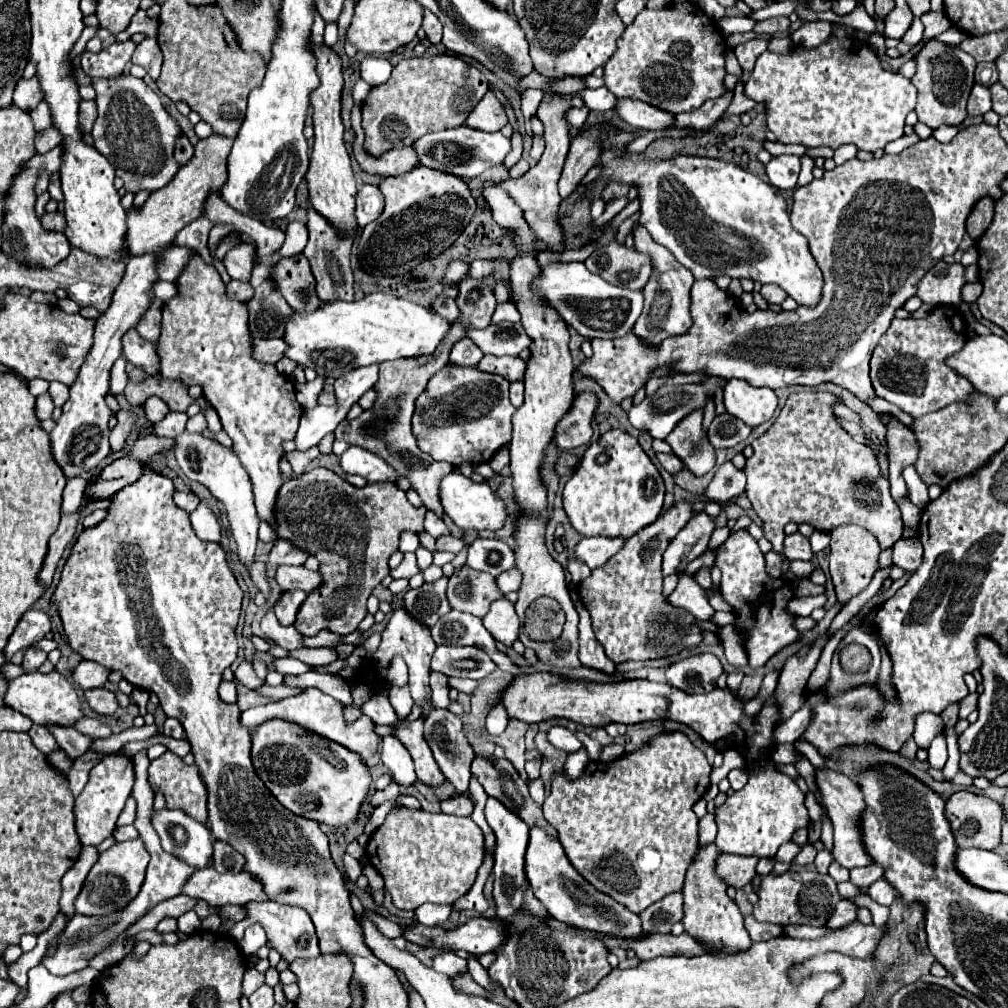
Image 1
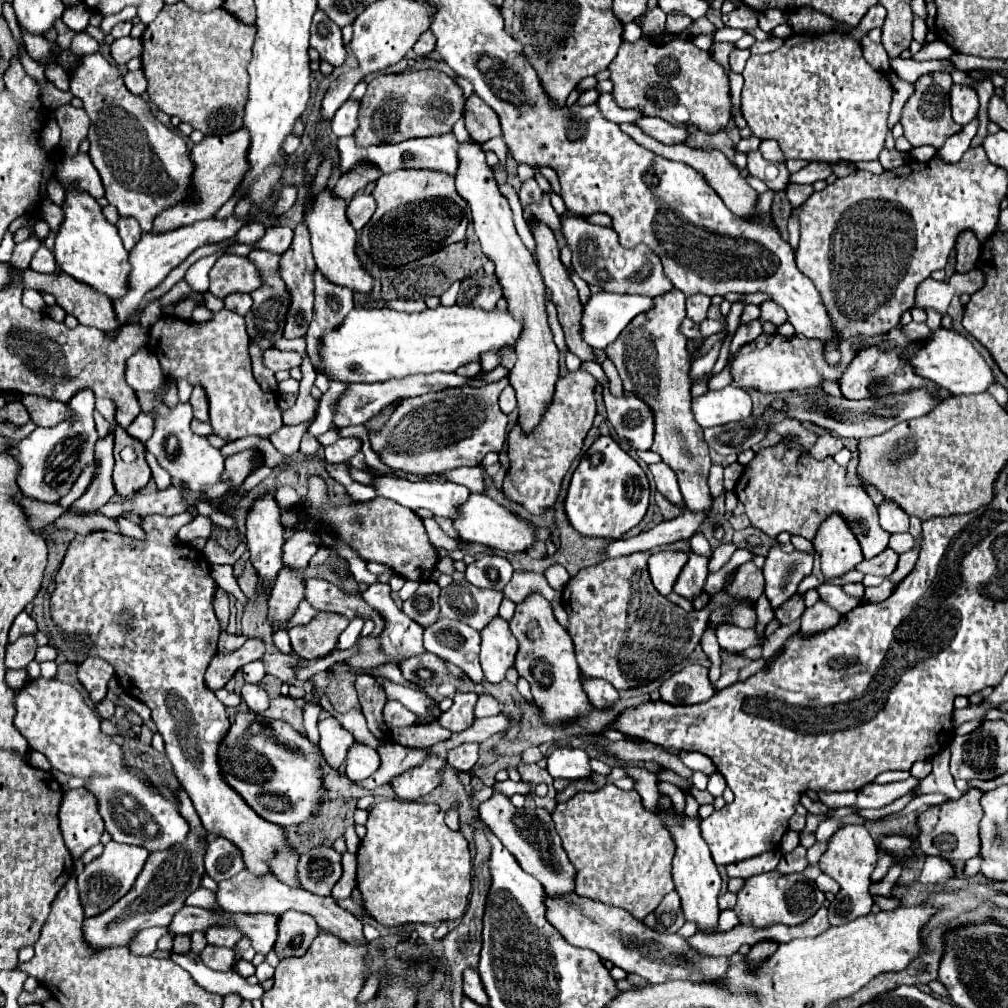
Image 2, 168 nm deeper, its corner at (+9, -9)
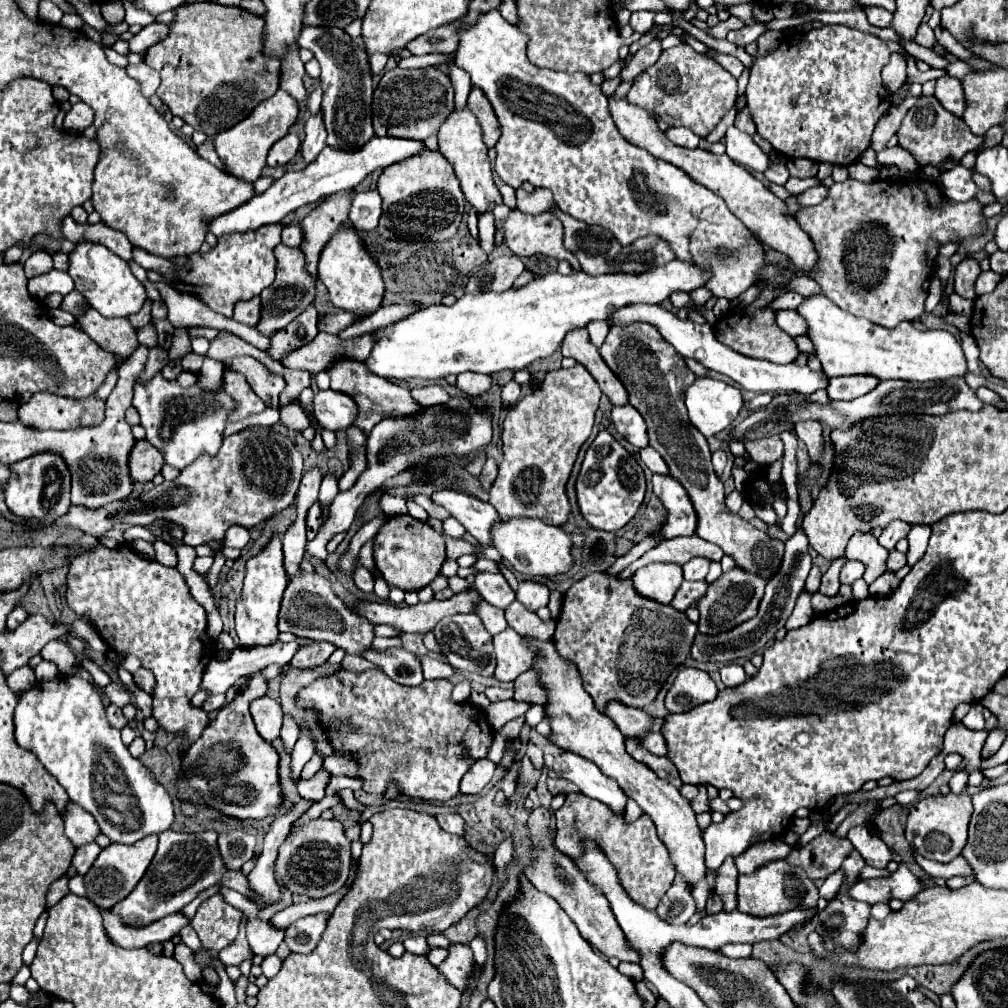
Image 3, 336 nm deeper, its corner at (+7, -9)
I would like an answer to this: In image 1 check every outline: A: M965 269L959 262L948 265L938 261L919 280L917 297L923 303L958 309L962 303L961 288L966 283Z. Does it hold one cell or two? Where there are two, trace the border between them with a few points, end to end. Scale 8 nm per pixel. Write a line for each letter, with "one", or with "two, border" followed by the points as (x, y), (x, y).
A: one

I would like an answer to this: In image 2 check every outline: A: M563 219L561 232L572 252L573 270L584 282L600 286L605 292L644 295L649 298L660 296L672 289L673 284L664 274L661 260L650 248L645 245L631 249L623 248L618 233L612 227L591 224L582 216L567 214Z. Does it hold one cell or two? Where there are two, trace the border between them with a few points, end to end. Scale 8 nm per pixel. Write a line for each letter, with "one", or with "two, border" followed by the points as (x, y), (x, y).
A: one

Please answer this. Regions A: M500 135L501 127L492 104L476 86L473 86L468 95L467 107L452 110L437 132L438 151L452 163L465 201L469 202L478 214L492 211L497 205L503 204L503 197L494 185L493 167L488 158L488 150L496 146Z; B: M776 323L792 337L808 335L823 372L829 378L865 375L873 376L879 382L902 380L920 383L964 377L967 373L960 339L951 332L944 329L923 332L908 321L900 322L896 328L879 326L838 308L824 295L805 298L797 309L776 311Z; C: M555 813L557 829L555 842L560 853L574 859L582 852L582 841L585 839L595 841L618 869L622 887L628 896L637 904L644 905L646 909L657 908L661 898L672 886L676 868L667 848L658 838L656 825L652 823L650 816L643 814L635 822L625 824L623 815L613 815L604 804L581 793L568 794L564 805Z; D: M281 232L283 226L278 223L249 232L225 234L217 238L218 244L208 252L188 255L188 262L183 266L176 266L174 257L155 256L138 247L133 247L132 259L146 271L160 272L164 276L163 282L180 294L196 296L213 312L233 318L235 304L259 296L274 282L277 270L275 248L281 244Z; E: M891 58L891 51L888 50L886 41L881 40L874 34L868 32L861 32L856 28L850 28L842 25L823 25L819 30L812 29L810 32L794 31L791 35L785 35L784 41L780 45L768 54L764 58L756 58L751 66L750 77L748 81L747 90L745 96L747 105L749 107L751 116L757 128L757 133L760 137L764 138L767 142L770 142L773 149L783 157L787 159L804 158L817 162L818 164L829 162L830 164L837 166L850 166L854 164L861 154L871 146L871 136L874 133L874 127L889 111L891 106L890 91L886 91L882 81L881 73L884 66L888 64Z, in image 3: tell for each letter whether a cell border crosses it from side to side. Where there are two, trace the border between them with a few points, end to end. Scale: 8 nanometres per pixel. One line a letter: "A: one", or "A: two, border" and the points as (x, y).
A: two, border (467, 106), (481, 128), (483, 143), (488, 149)
B: two, border (797, 309), (796, 311), (807, 322), (808, 334)
C: one
D: one
E: one

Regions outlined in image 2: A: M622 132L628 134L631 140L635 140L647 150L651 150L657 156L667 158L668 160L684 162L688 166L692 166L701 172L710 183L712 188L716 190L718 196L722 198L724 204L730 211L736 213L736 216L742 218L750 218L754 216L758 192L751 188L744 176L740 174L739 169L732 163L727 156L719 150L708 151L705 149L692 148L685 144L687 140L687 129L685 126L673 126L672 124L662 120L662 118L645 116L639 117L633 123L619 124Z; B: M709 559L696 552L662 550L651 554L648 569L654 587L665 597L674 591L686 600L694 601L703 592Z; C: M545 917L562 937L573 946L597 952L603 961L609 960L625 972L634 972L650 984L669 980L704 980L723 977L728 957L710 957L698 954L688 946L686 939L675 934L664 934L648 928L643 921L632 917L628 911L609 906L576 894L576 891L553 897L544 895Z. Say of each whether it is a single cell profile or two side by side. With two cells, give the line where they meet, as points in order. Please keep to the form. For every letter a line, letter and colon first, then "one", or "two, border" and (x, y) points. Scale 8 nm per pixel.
A: two, border (633, 122), (640, 130), (659, 142), (666, 144), (684, 143)
B: two, border (689, 553), (687, 561), (673, 583), (673, 590)
C: one

